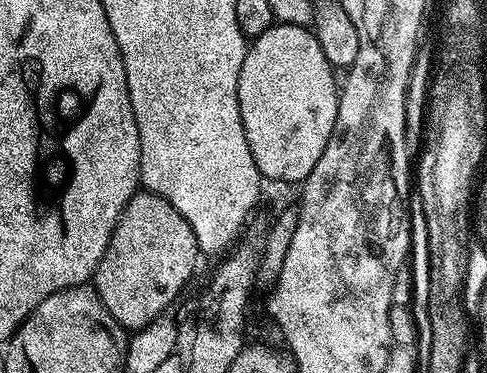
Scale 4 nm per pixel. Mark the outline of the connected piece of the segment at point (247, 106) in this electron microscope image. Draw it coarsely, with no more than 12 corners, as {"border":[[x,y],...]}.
{"border":[[310,28],[249,41],[238,97],[267,181],[297,185],[336,126]]}

